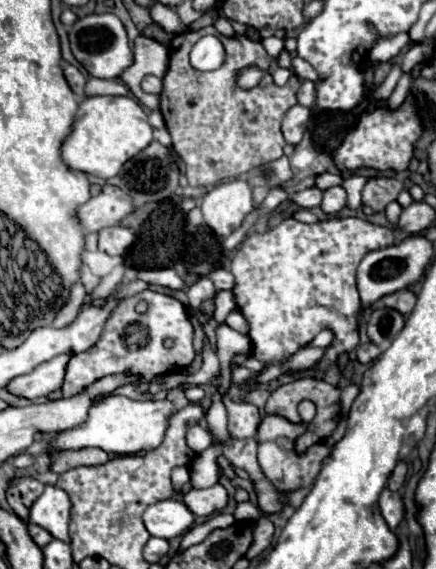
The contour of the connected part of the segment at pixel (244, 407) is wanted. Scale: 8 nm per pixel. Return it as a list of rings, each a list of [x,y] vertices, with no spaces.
[[[230,399],[226,401],[226,409],[228,409],[228,431],[234,439],[256,437],[260,413],[252,403],[236,403]]]

